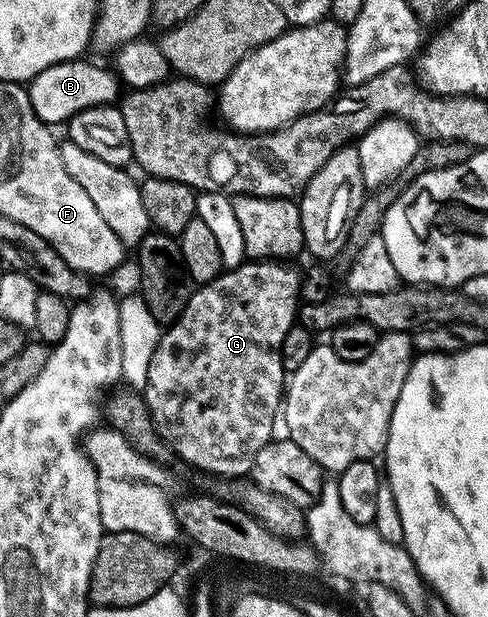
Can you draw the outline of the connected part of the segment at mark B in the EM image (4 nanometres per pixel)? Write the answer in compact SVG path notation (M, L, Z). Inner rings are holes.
M78 57L48 66L27 85L35 115L50 127L56 127L59 123L66 124L75 113L82 112L83 109L111 105L120 98L121 82L116 74L110 68L107 70L83 60Z

